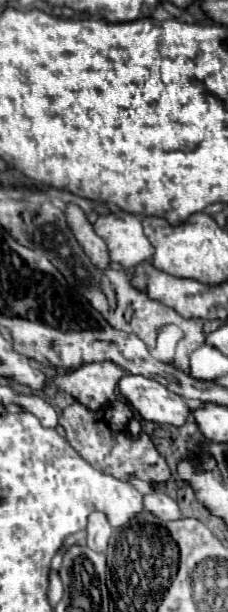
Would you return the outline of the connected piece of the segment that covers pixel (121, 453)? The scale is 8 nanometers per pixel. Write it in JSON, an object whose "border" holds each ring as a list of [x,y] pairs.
{"border":[[[113,401],[101,411],[91,411],[81,403],[69,405],[61,417],[59,425],[67,433],[69,445],[93,467],[99,467],[103,473],[109,473],[121,481],[127,481],[131,473],[135,473],[143,481],[159,481],[165,483],[169,479],[169,469],[165,459],[157,453],[151,439],[141,433],[139,441],[131,441],[127,433],[127,423],[133,419],[133,411],[123,401]]]}

